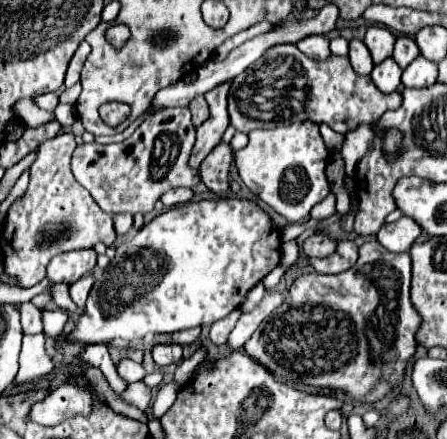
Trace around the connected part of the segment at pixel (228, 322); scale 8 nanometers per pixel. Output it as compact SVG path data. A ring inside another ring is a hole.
M236 308L236 312L228 314L226 318L218 320L216 324L212 324L212 328L210 328L210 342L216 344L216 346L224 344L224 342L226 342L226 332L232 332L232 328L234 328L236 320L240 318L240 314L242 314L240 308Z

